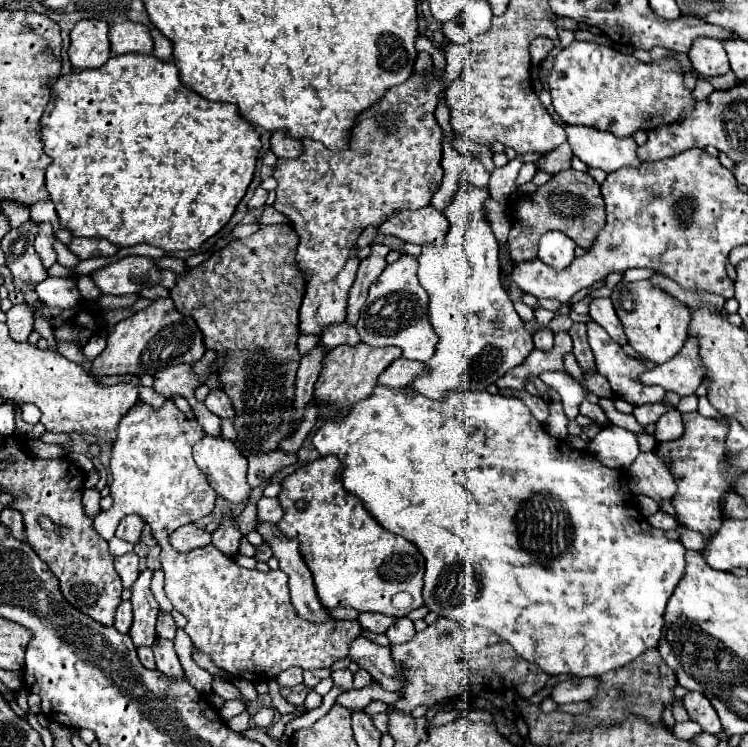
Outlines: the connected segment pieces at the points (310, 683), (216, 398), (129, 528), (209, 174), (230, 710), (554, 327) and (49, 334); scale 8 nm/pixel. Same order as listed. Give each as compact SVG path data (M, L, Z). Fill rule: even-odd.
M324 668L324 670L306 670L304 672L304 684L308 688L314 688L322 678L330 678L330 674L332 674L332 670L328 670L328 668Z
M210 390L210 394L206 396L206 400L204 400L204 406L212 412L212 414L216 414L216 416L226 416L226 418L232 418L234 416L234 410L232 410L232 404L230 404L230 400L228 400L228 396L224 394L224 392L220 392L220 390Z
M126 516L122 518L118 530L116 530L116 536L130 542L130 544L136 544L140 540L140 534L142 534L142 528L144 528L144 522L136 522L140 520L138 516Z
M94 18L80 20L80 22L76 22L76 26L70 32L70 40L72 42L68 48L68 58L70 58L72 66L82 72L70 72L56 80L56 84L52 86L52 98L40 118L40 140L44 144L44 152L52 158L52 164L46 168L46 188L50 192L50 200L56 206L56 214L60 218L62 228L70 230L74 236L106 238L108 242L112 242L116 246L150 244L150 246L158 246L158 248L166 250L166 252L198 250L208 238L212 238L216 232L220 232L222 226L230 220L230 216L234 214L234 208L238 206L248 184L252 182L252 174L256 168L256 156L262 150L260 134L256 132L256 128L252 124L248 124L248 120L244 120L240 116L240 110L234 104L204 100L204 96L196 96L196 92L192 92L190 88L184 88L184 84L180 84L176 64L162 62L150 54L152 36L150 36L148 26L144 26L140 22L126 20L126 22L110 24L110 42L108 42L108 24L106 22L94 20Z
M230 700L230 702L224 702L224 706L220 708L220 716L228 722L230 718L238 716L240 712L244 712L244 704L238 702L238 700Z
M554 316L552 318L552 322L548 324L548 328L552 330L552 332L568 332L570 328L572 328L572 320L570 320L570 316Z
M35 313L34 317L34 330L36 330L41 337L47 340L47 345L50 350L56 351L56 342L51 325L40 313Z

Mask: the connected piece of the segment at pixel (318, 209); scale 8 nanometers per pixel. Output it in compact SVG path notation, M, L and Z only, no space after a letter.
M448 44L442 48L442 52L446 58L446 68L442 70L442 74L434 66L430 70L414 72L412 78L408 78L400 86L390 88L376 104L366 108L364 114L356 116L350 132L354 134L350 140L350 148L332 152L326 150L320 142L304 138L304 150L298 158L278 158L272 174L278 182L274 208L288 218L288 222L300 236L300 244L296 250L296 266L306 278L306 292L300 306L300 332L320 334L324 326L346 320L348 294L360 266L356 240L362 230L372 224L382 224L386 214L396 208L422 208L430 204L434 190L438 190L444 176L444 170L440 166L444 132L434 118L434 110L448 88L446 84L456 80L462 72L470 47Z

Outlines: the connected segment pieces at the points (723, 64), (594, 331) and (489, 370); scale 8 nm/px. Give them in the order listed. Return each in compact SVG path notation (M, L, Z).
M698 38L688 50L694 70L702 76L722 76L730 72L730 60L720 40Z
M590 322L588 324L588 342L590 342L590 348L594 352L594 360L596 360L596 370L610 382L612 386L612 392L616 396L620 396L622 400L634 404L634 406L642 406L642 404L654 404L654 402L660 402L664 398L664 390L658 388L658 386L644 386L640 384L638 376L646 370L636 358L632 356L626 356L622 346L616 344L596 322Z
M460 182L452 202L442 210L450 222L444 244L424 244L418 258L418 278L430 296L428 314L440 342L436 354L426 362L430 372L410 382L410 388L432 400L440 400L454 388L464 392L486 390L534 350L532 334L524 328L500 284L500 246L484 210L488 198L488 188Z

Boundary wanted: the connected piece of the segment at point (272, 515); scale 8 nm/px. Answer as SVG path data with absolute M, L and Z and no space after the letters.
M260 498L258 500L258 516L256 516L258 522L278 524L282 514L284 514L284 510L280 508L280 504L278 504L276 498Z

